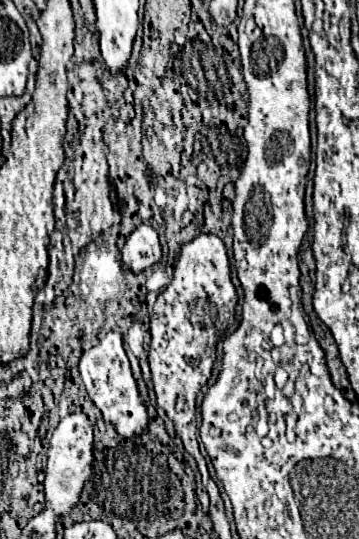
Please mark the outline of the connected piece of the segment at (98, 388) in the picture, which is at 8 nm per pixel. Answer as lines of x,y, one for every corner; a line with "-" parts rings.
112,331
98,345
82,351
78,359
78,371
94,405
102,411
104,419
110,421
122,437
132,437
146,429
146,423
148,423
146,407
142,405
142,399
138,395
138,387
132,377
128,357
124,353
120,333

